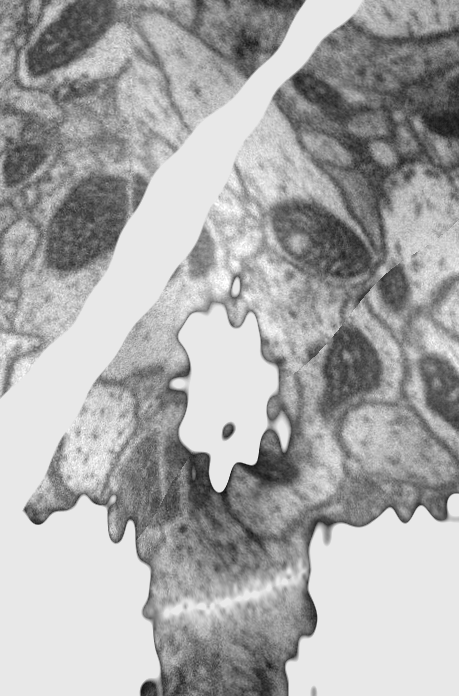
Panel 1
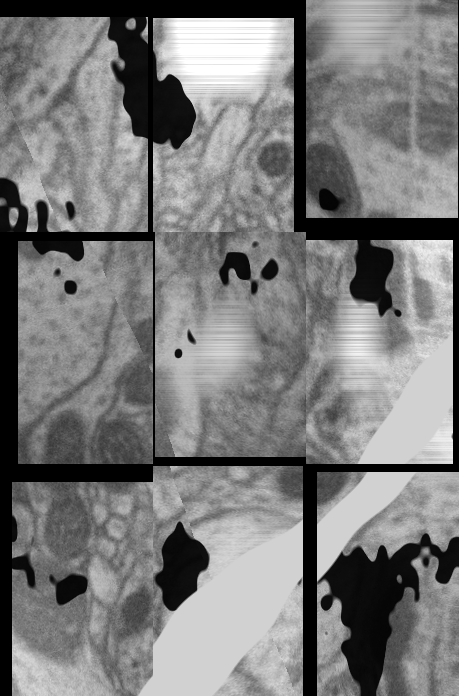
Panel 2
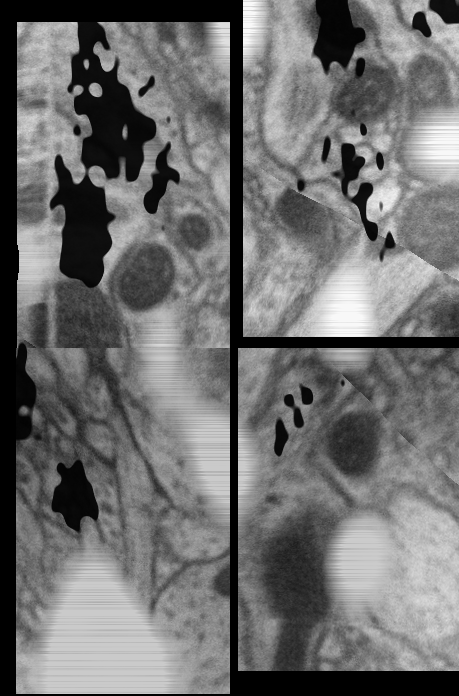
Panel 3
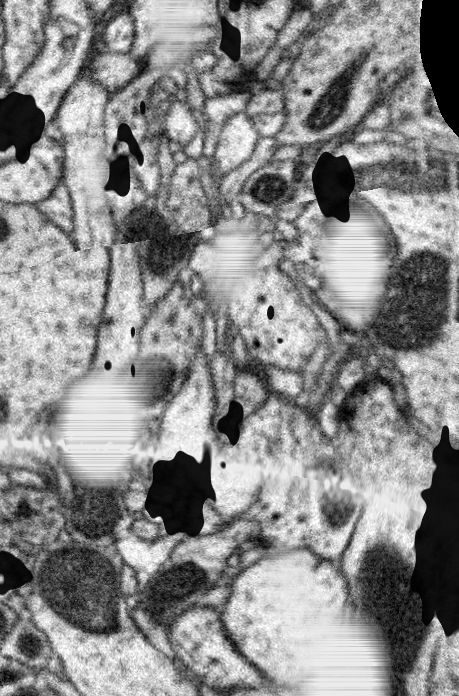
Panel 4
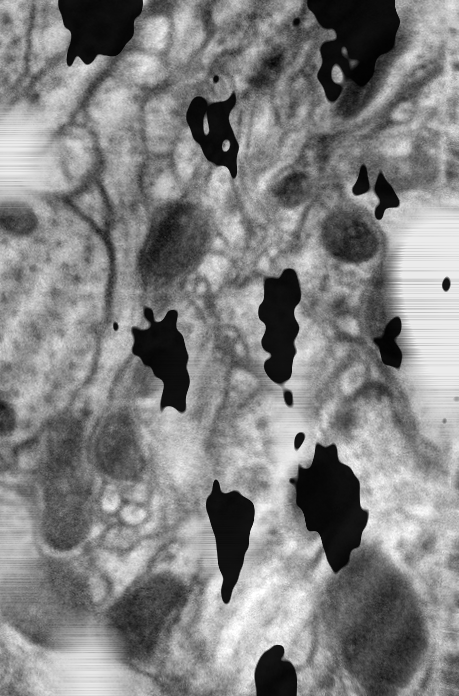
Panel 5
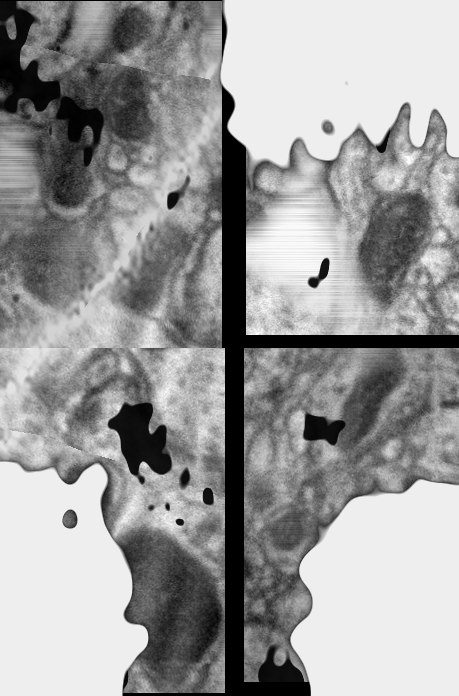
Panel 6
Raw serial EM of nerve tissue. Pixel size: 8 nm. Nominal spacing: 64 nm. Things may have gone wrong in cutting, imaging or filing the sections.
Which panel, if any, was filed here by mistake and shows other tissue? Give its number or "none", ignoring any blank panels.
1

